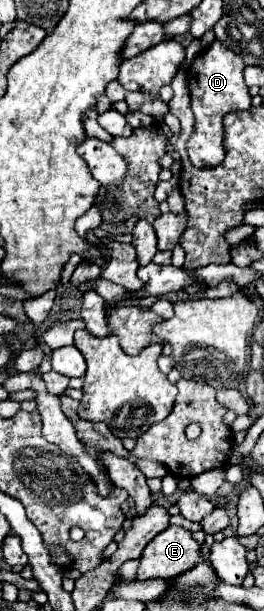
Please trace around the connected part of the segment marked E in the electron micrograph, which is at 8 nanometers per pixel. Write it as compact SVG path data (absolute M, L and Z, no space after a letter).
M168 526L146 544L138 566L138 580L168 580L196 566L198 560L200 544L192 538L192 532L182 526Z

